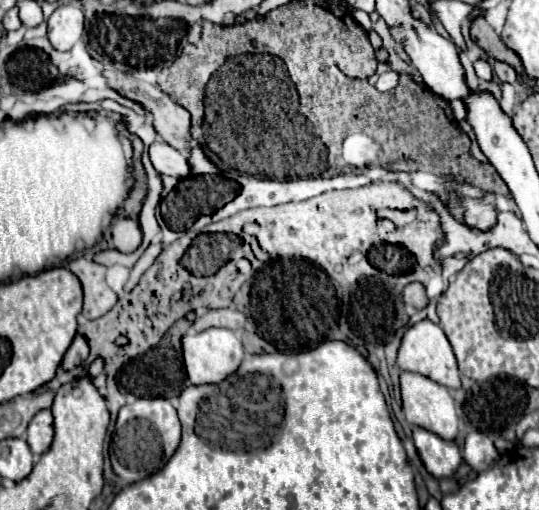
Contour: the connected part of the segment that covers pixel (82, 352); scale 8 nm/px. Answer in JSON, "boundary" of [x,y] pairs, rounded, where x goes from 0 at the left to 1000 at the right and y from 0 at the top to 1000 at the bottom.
{"boundary":[[[141,655],[141,663],[134,667],[134,675],[122,686],[122,698],[115,706],[115,725],[137,725],[137,722],[152,718],[152,710],[163,702],[163,694],[167,694],[163,667],[152,655]]]}

